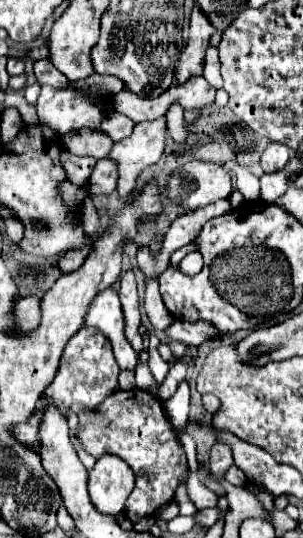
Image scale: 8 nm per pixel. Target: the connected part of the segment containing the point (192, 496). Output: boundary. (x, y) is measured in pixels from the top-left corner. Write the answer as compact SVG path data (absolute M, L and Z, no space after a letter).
M198 469L190 471L188 483L186 483L186 493L188 493L188 499L194 503L196 509L216 507L216 493L212 493L210 489L206 489L206 487L198 481Z

